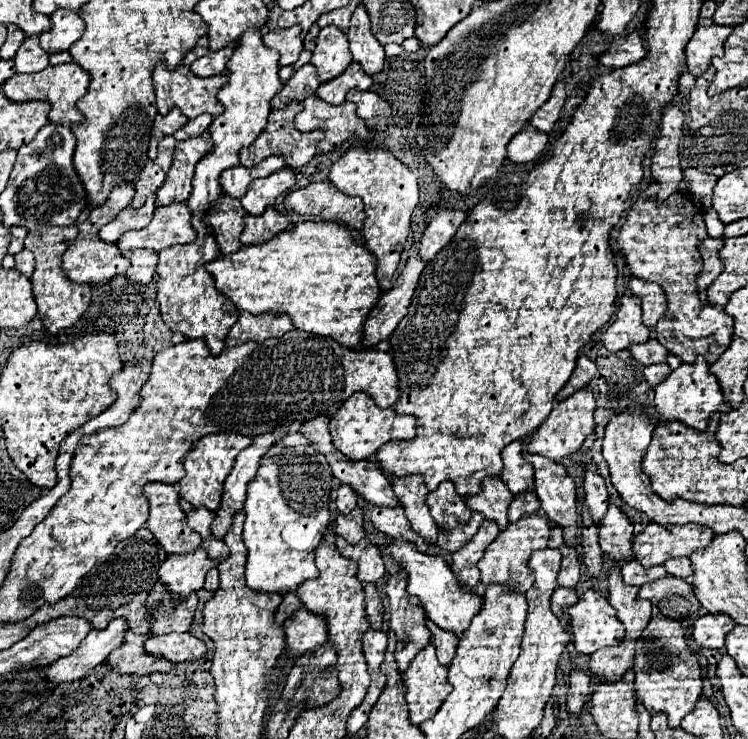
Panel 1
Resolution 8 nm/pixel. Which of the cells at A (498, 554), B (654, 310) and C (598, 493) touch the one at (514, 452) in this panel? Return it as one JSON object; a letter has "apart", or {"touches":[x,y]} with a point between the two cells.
{"A":"apart","B":"apart","C":"apart"}

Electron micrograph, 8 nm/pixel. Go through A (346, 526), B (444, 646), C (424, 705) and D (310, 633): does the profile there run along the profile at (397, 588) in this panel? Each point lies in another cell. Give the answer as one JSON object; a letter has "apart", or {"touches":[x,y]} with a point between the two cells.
{"A":"apart","B":{"touches":[428,629]},"C":{"touches":[415,656]},"D":"apart"}

